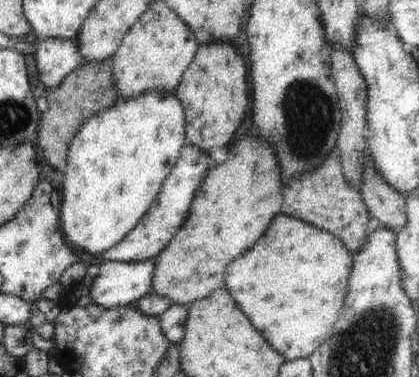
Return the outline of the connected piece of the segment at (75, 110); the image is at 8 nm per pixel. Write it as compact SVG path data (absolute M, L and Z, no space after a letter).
M113 58L102 59L102 61L84 62L78 66L70 75L53 89L47 90L46 99L48 108L40 115L40 129L35 145L42 150L42 159L52 169L64 171L67 167L68 151L73 137L92 115L112 105L119 98L117 89L112 79Z

